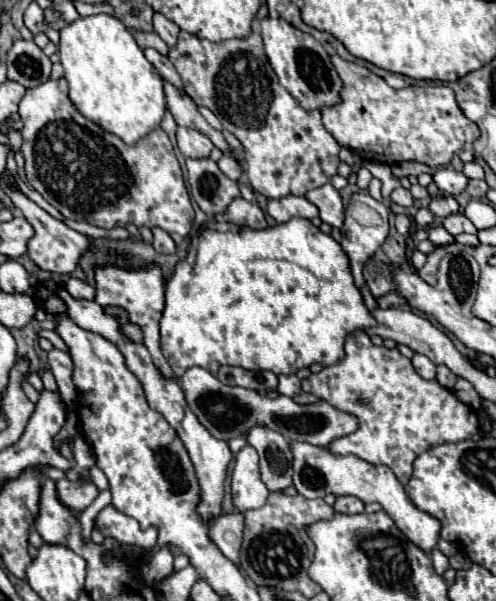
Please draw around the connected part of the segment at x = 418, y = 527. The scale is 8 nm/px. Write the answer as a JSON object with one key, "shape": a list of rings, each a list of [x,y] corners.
{"shape":[[[290,441],[290,449],[294,455],[292,485],[296,487],[296,491],[300,495],[304,495],[308,499],[322,499],[328,493],[332,493],[336,497],[354,495],[354,497],[362,499],[364,503],[376,501],[382,505],[382,509],[390,515],[390,519],[396,523],[396,527],[414,545],[418,545],[420,549],[424,549],[428,553],[436,547],[436,541],[440,537],[440,521],[412,505],[408,495],[404,493],[404,487],[392,473],[392,469],[388,469],[386,465],[372,465],[372,463],[368,463],[360,457],[352,457],[352,455],[340,457],[340,455],[334,455],[328,447],[316,447],[316,445],[300,443],[300,441]]]}

